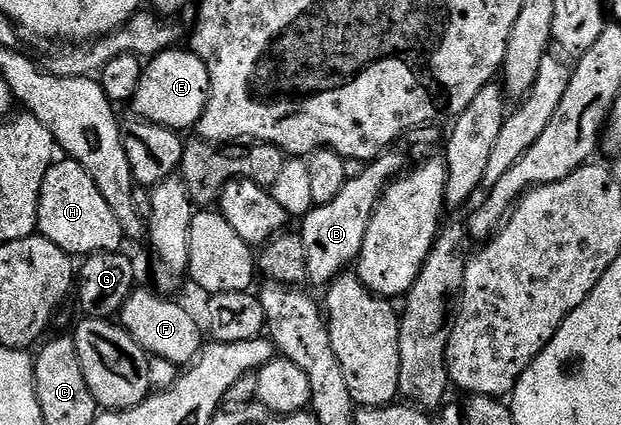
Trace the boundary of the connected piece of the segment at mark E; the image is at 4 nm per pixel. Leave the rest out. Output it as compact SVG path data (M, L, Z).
M170 49L160 51L158 55L152 56L144 64L141 76L139 77L139 89L135 89L131 100L132 114L146 119L152 123L158 123L161 127L170 127L172 131L185 133L185 130L196 128L199 120L203 117L205 106L209 100L209 74L207 65L191 49Z

